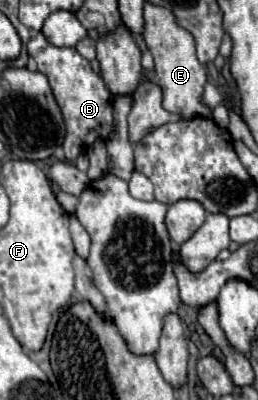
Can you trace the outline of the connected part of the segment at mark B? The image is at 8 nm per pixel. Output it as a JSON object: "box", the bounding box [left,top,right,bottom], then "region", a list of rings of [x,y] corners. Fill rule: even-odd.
{"box":[27,32,113,160],"region":[[[39,32],[35,38],[27,42],[29,56],[37,62],[37,70],[49,78],[53,96],[63,112],[65,122],[65,140],[63,150],[67,160],[75,160],[79,154],[85,152],[95,140],[107,138],[113,126],[113,96],[101,76],[93,72],[87,58],[83,58],[75,48],[57,48],[47,42],[47,38]]]}

